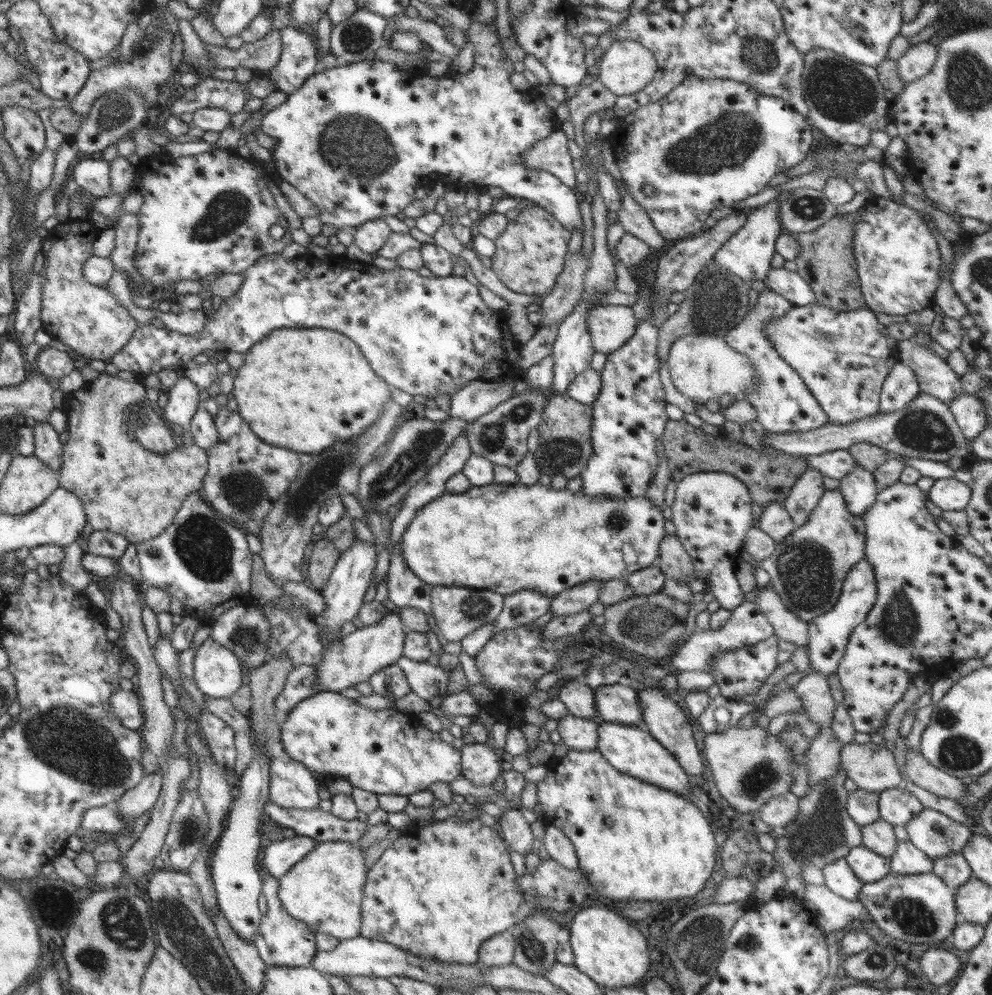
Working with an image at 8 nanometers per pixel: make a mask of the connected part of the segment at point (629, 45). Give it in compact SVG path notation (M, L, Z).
M633 40L614 41L594 69L614 96L634 95L653 78L657 62L651 50Z

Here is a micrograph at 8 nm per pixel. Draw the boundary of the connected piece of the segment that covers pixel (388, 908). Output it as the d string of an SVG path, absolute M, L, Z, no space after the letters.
M450 816L426 826L410 824L367 870L360 936L393 944L420 958L443 963L480 964L480 945L488 938L508 931L533 911L533 906L524 900L517 887L517 874L505 843L497 826L486 826L477 818L460 820Z

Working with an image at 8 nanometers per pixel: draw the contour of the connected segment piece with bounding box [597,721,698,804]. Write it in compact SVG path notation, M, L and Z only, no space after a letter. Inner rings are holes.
M602 722L598 725L597 751L616 770L628 776L639 778L641 781L649 782L654 786L681 794L684 798L692 800L698 804L698 800L690 794L688 786L689 774L680 766L680 763L664 748L650 733L644 728L634 728L626 724L614 724L612 722Z

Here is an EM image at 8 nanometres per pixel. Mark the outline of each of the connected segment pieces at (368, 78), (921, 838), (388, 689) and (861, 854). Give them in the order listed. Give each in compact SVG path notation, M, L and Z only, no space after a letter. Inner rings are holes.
M471 20L468 41L472 43L475 50L475 62L470 73L466 73L465 75L460 74L456 80L450 78L450 76L434 79L424 71L402 70L391 62L384 62L376 58L346 65L336 65L334 68L328 68L322 72L311 74L300 88L292 92L292 95L287 96L287 102L284 102L284 104L277 108L271 109L262 116L260 130L276 141L276 144L274 144L274 147L270 151L279 179L294 186L294 188L297 188L306 198L312 201L312 204L320 210L320 215L317 217L322 221L323 225L330 224L330 226L336 226L338 230L349 230L349 228L356 228L358 225L364 224L364 222L368 222L373 218L384 218L398 214L398 212L403 212L415 199L414 192L416 192L417 188L422 187L422 180L428 180L428 175L435 175L438 176L436 180L440 180L442 184L449 184L454 188L464 189L466 184L476 184L476 186L483 189L490 186L502 188L505 192L504 195L513 196L519 200L525 198L532 203L540 205L544 210L552 214L556 220L559 220L570 234L572 234L573 229L582 230L582 234L584 233L582 217L579 211L581 199L579 191L572 190L559 179L555 179L550 172L528 169L522 163L522 154L526 150L530 150L540 140L547 138L548 135L552 135L555 132L554 122L552 122L554 110L545 104L544 97L534 89L519 91L512 87L509 76L514 72L514 68L512 67L512 62L508 61L502 55L500 38L496 32L495 23L493 25L486 25L485 23L478 23Z
M923 808L914 815L914 818L905 824L905 828L908 840L932 860L960 854L973 835L966 823L956 822L949 816L929 808ZM944 836L948 836L952 844L947 844Z
M397 664L375 672L367 681L376 694L391 701L396 701L411 691L404 671Z
M864 845L849 850L845 860L862 883L876 882L891 872L888 858L876 854Z

